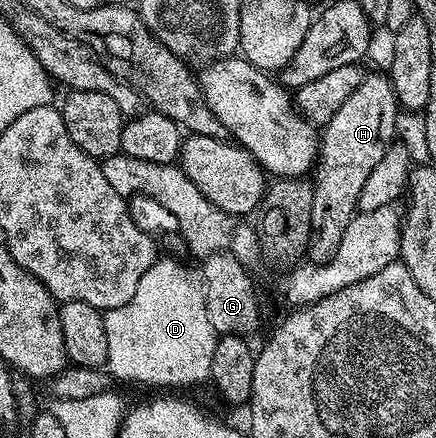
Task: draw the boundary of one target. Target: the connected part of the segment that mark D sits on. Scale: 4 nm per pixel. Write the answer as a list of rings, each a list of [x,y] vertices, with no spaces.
[[[158,257],[153,266],[143,272],[135,296],[119,308],[104,311],[104,315],[107,328],[105,366],[116,381],[118,378],[121,382],[146,382],[149,386],[191,386],[209,378],[211,356],[215,356],[219,335],[211,328],[211,319],[207,316],[205,287],[200,277],[194,271],[192,274],[183,263]]]

